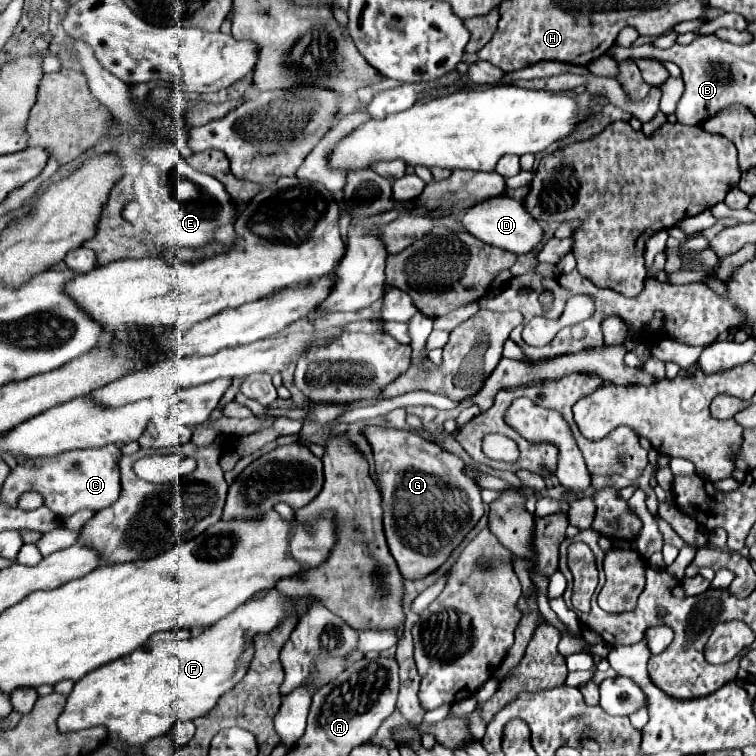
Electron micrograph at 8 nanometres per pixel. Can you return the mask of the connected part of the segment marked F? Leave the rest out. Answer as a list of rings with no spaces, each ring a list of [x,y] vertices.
[[[274,589],[260,599],[240,605],[240,609],[232,613],[232,617],[224,617],[224,621],[218,621],[216,625],[204,629],[200,635],[190,637],[186,641],[178,639],[172,631],[154,633],[142,647],[138,647],[130,655],[120,657],[112,663],[106,663],[94,669],[92,673],[86,673],[80,681],[76,681],[72,693],[68,695],[66,707],[62,715],[58,717],[58,729],[78,731],[78,729],[102,725],[108,729],[108,739],[120,739],[128,747],[142,747],[146,741],[160,737],[164,733],[170,733],[178,721],[196,719],[196,717],[202,717],[202,713],[208,713],[218,703],[218,699],[224,693],[232,691],[238,685],[238,681],[246,675],[252,657],[244,657],[244,651],[252,645],[252,637],[256,637],[258,633],[274,631],[288,617],[300,619],[314,601],[320,601],[320,599],[286,597]]]

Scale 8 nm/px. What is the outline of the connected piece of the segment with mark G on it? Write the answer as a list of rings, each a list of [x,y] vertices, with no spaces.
[[[366,427],[364,433],[374,449],[390,553],[406,579],[424,579],[450,557],[482,517],[482,487],[464,473],[466,463],[460,457],[414,431]]]

